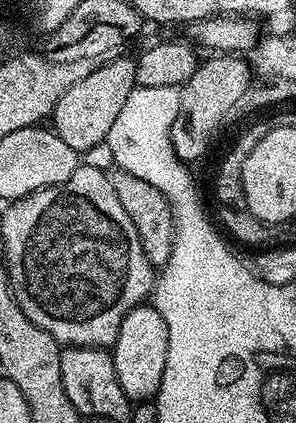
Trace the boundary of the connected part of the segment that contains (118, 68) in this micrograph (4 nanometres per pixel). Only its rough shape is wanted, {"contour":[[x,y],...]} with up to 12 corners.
{"contour":[[117,57],[70,85],[50,116],[85,153],[107,140],[136,90],[136,59]]}

